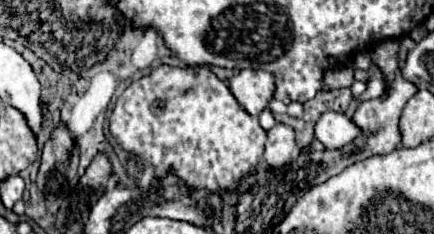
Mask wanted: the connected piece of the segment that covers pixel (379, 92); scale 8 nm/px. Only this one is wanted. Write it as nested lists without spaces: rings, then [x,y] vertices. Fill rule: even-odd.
[[[383,78],[369,79],[366,91],[358,98],[358,103],[379,98],[386,93],[387,87]]]

